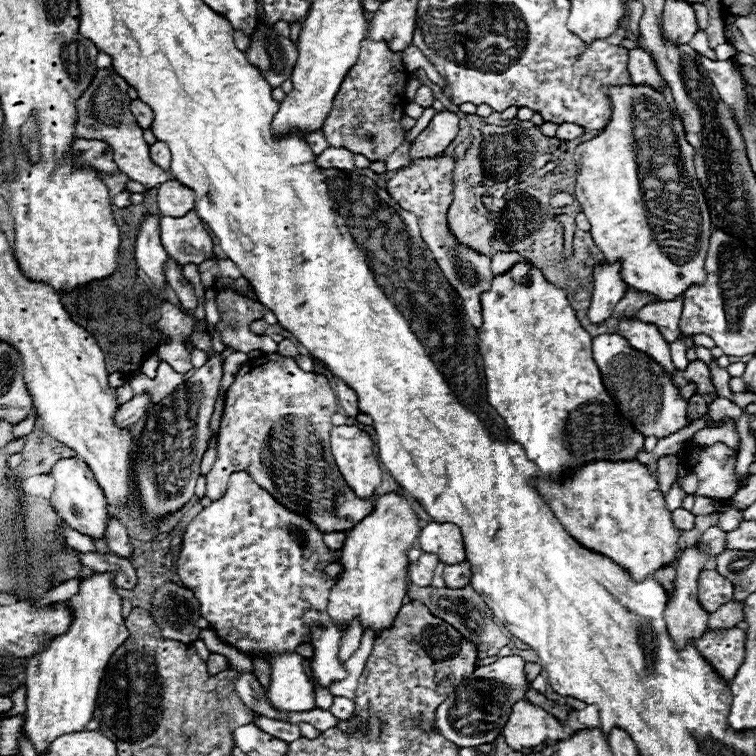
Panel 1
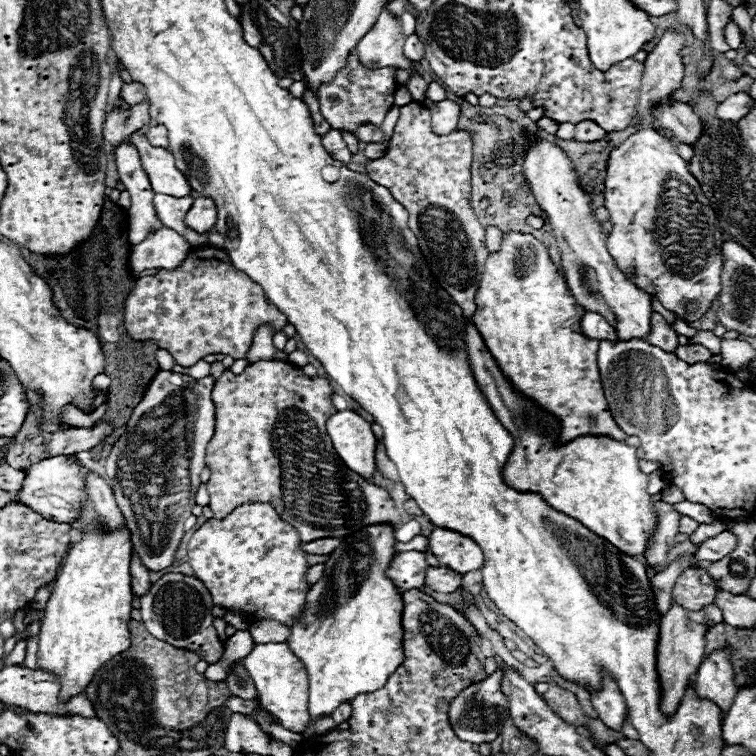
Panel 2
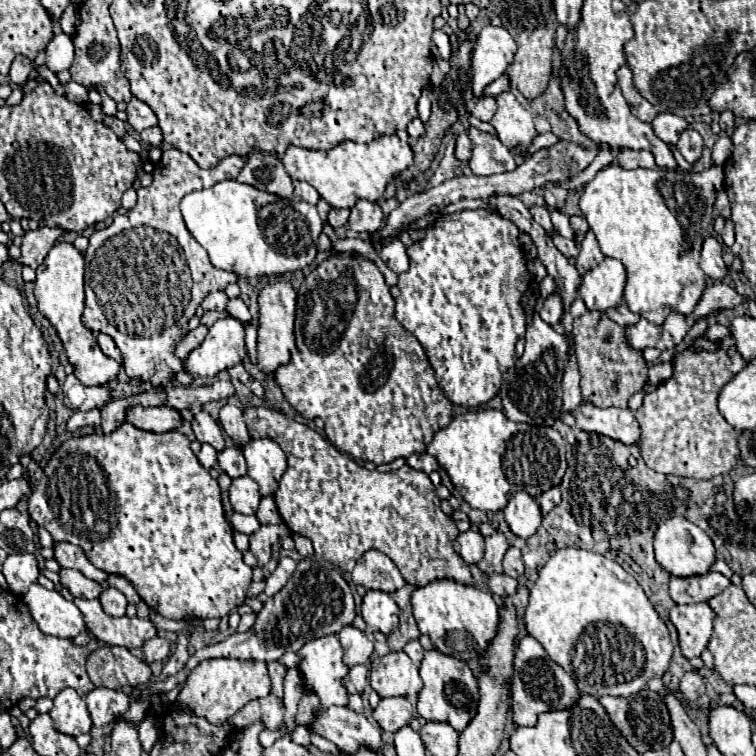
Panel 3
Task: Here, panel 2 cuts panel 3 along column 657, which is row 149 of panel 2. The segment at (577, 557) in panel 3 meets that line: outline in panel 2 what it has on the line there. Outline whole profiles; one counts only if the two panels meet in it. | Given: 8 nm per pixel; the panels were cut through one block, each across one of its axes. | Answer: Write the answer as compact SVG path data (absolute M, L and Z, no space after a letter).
M640 128L612 148L604 180L604 206L612 222L606 248L616 260L616 266L626 276L632 276L632 282L640 290L654 294L678 318L698 320L720 292L722 230L698 180L690 174L688 162L676 152L676 144L658 130Z

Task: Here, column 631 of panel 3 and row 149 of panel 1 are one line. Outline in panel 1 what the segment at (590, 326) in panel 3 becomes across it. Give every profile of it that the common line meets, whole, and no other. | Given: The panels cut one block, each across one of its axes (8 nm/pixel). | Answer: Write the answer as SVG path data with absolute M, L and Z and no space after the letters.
M364 38L360 42L360 56L348 70L334 98L332 112L324 122L322 132L326 142L334 148L348 148L352 154L362 154L370 162L386 162L406 136L406 130L400 126L406 106L406 82L408 70L402 64L400 52L392 52L384 40L374 42Z

